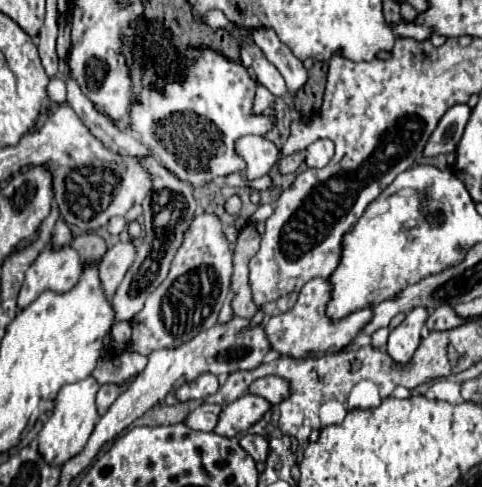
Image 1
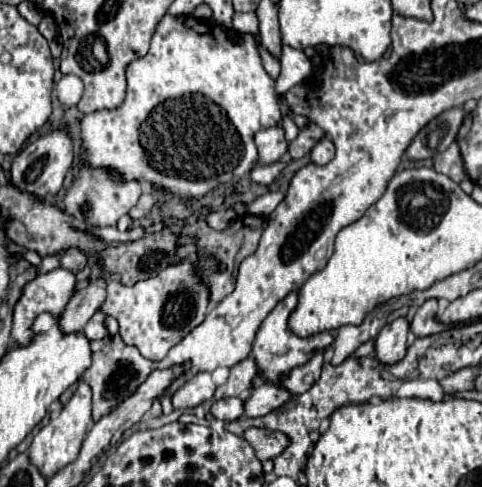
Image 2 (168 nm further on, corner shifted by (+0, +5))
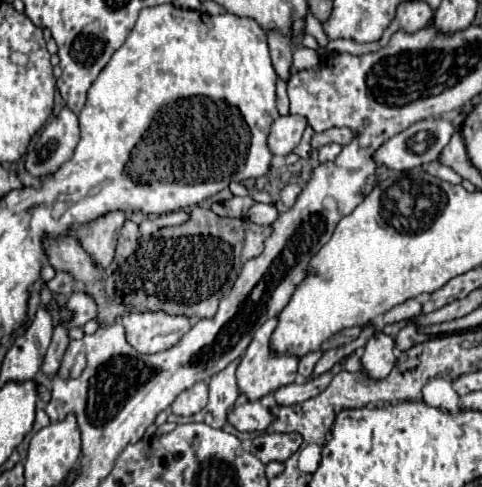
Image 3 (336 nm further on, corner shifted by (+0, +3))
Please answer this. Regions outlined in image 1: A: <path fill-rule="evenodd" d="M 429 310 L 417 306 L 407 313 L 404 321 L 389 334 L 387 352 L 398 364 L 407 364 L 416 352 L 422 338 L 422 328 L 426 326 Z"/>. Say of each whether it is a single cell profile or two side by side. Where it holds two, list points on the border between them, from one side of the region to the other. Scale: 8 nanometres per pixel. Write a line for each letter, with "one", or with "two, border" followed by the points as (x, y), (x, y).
A: one

